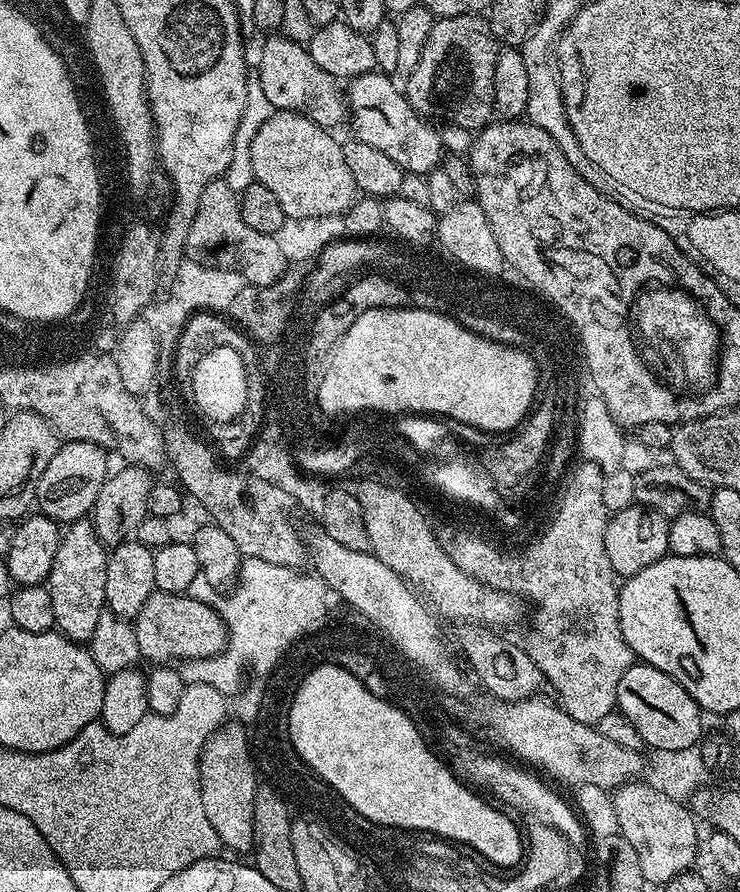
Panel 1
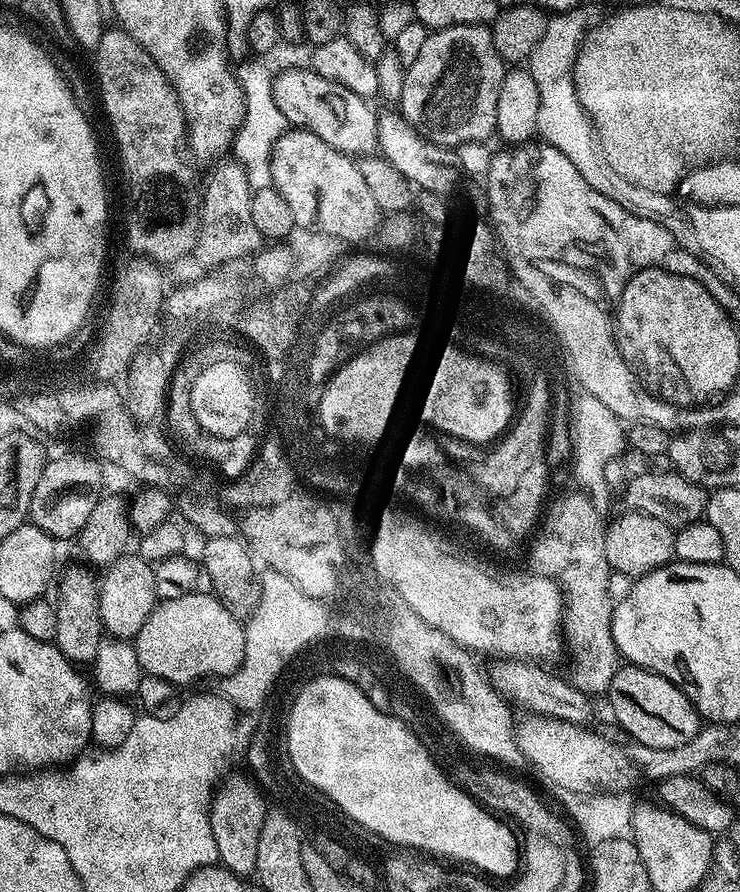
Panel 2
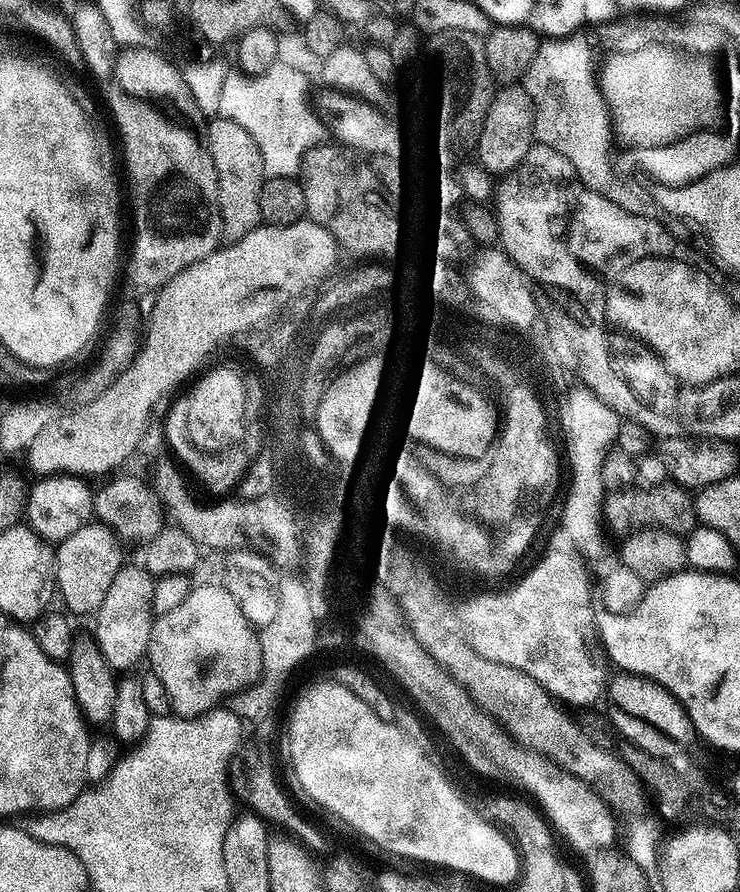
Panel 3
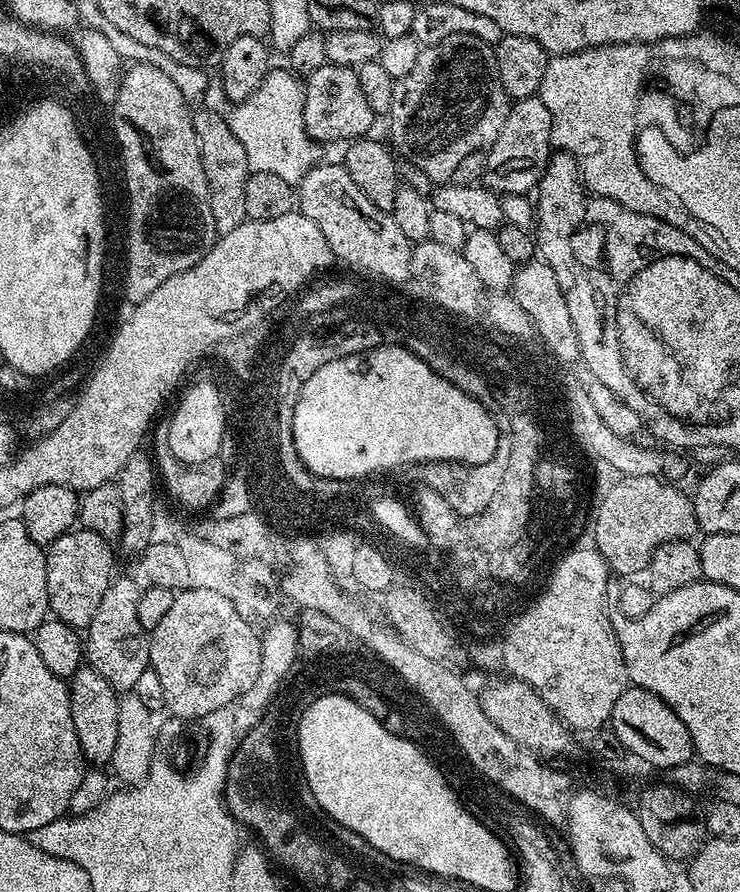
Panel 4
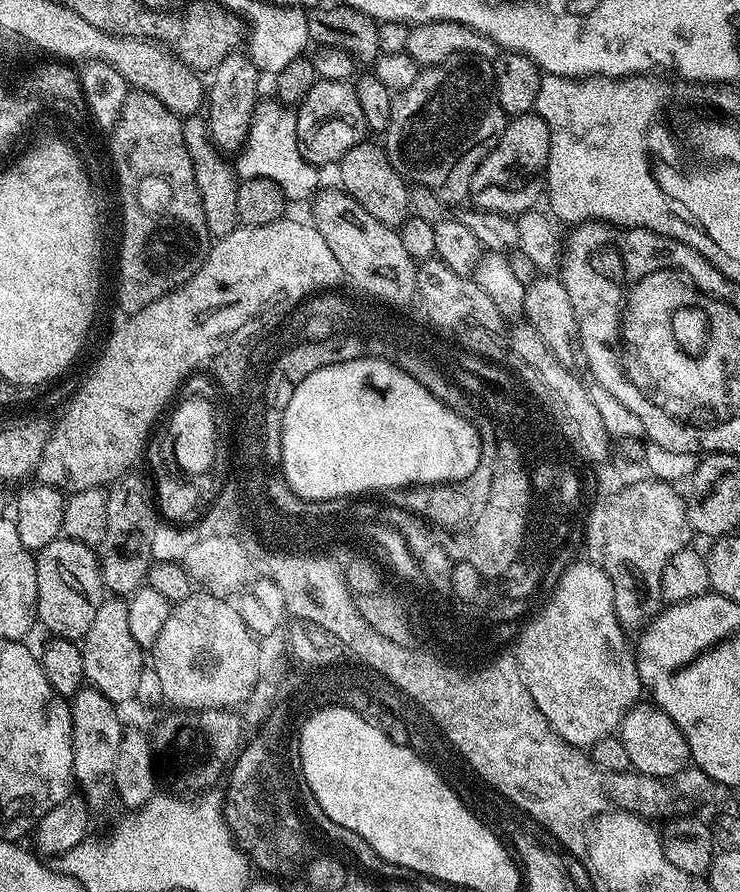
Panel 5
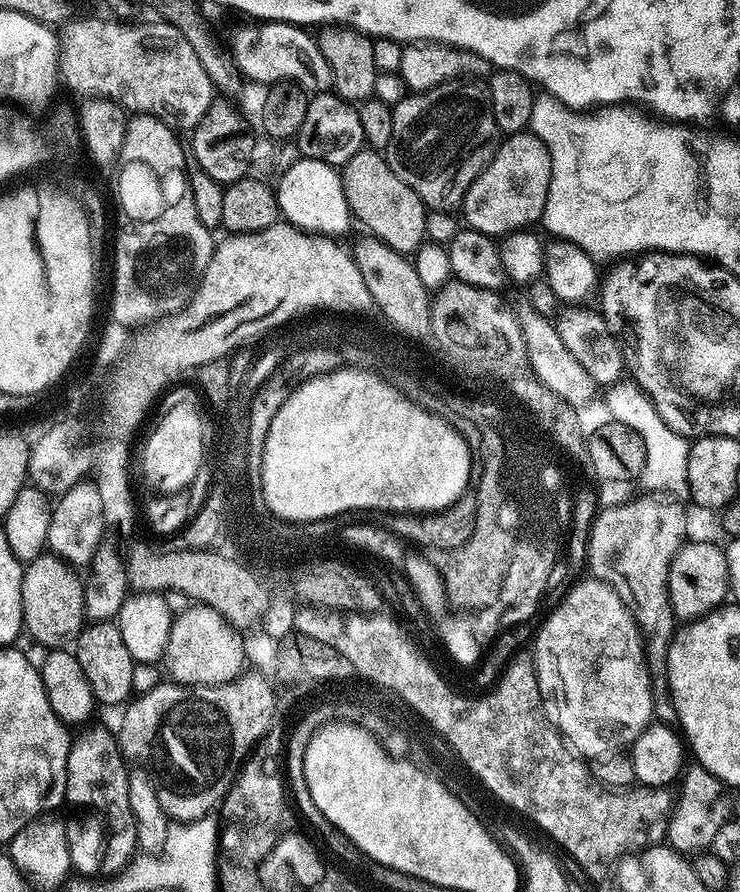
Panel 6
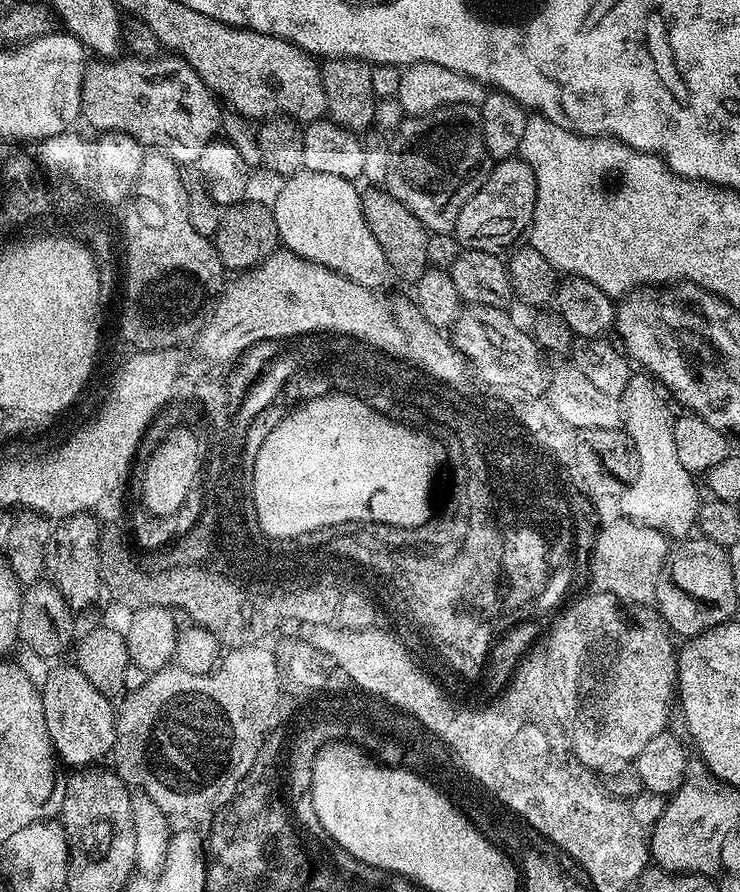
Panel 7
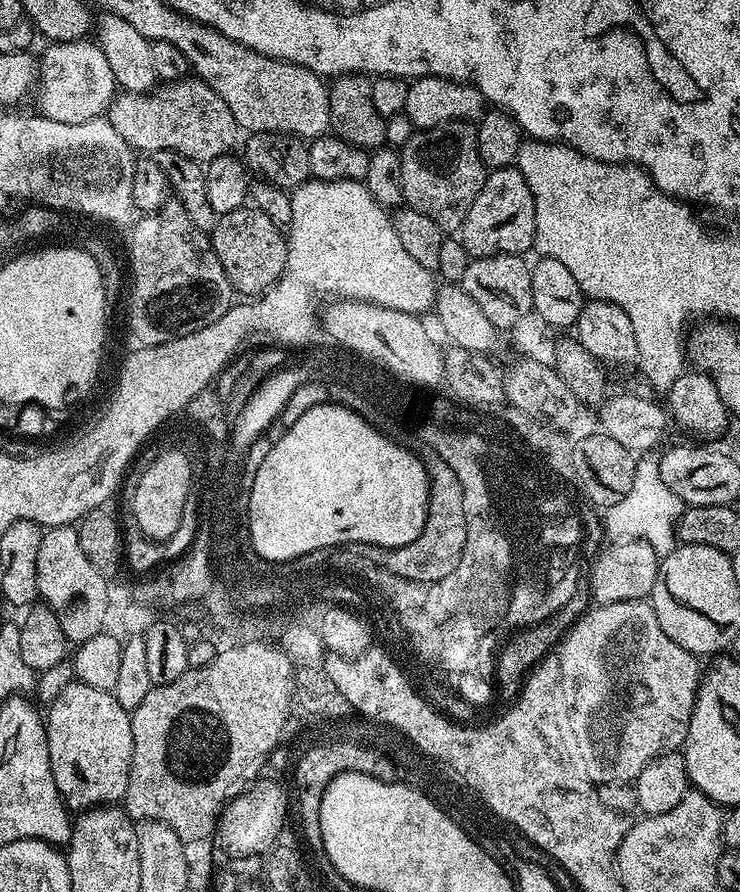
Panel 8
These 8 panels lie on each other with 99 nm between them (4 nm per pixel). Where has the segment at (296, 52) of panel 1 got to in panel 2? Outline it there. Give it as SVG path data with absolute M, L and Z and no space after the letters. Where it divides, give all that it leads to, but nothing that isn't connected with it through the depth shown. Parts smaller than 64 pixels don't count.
M311 67L288 68L284 73L277 75L273 82L273 98L278 110L285 116L287 123L293 129L312 131L322 138L327 145L335 150L347 153L353 158L371 156L378 148L378 116L372 113L372 108L365 97L354 94L346 86L334 82L330 78L322 78L322 74L312 71Z

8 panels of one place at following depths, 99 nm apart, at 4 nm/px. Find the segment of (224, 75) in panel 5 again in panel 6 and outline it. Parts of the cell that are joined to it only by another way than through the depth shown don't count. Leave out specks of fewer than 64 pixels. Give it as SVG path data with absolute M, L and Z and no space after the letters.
M213 99L206 114L190 132L194 157L211 180L221 186L227 186L249 175L250 165L253 163L253 152L258 141L256 136L252 137L251 131L253 132L253 129L248 121L231 100Z

